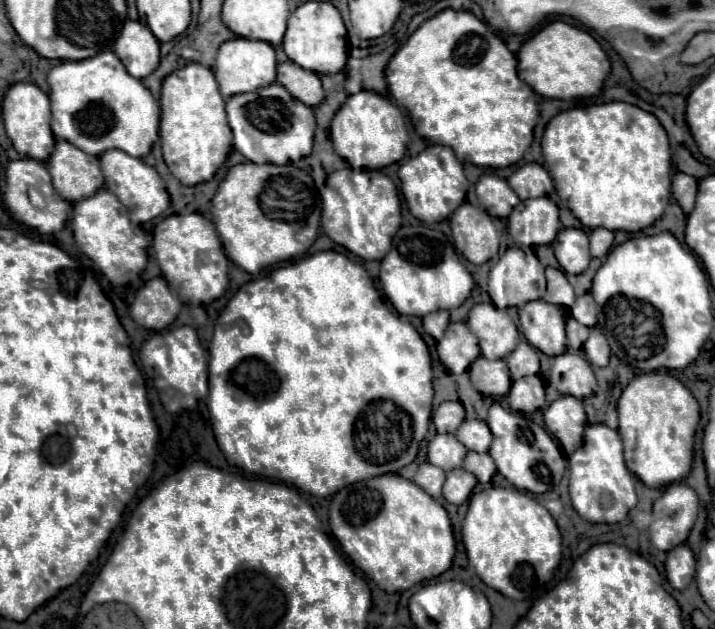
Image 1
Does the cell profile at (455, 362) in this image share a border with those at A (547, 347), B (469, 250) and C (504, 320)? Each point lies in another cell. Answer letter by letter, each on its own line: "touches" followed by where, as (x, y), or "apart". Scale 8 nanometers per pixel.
A: apart
B: apart
C: touches (474, 336)

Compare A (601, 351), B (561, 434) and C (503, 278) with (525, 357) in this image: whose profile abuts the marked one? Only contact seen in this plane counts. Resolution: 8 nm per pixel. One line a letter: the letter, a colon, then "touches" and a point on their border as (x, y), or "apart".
A: apart
B: apart
C: apart

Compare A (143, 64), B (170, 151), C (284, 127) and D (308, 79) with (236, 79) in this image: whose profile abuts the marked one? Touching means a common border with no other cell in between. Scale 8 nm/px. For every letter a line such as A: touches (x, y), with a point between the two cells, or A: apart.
A: apart
B: touches (217, 83)
C: touches (250, 91)
D: touches (276, 72)

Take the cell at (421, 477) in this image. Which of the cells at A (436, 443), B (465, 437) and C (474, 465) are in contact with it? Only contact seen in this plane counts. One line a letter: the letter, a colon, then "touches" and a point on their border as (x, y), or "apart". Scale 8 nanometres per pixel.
A: touches (436, 465)
B: apart
C: apart

